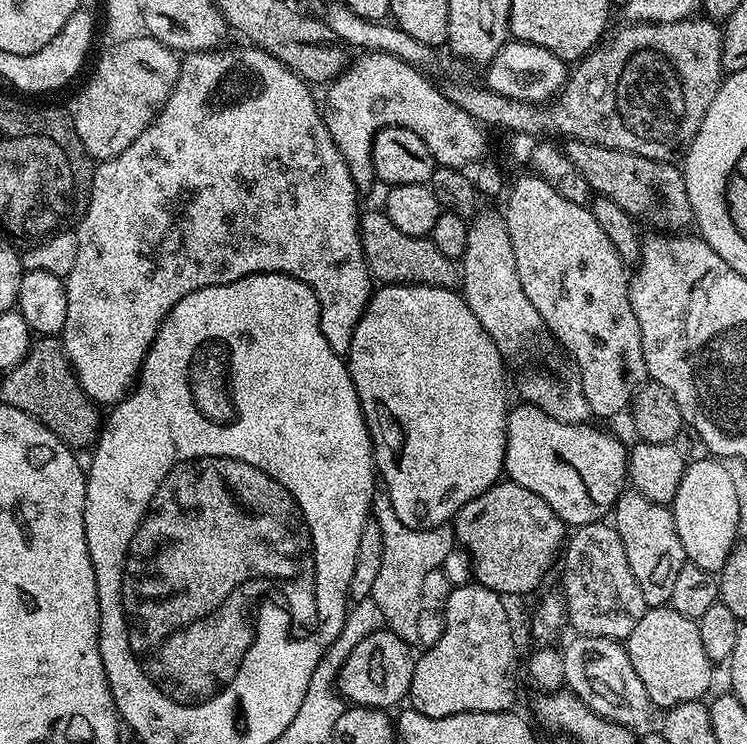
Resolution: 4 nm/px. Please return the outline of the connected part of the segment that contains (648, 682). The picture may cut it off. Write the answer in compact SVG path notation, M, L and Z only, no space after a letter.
M670 606L648 608L638 618L638 626L630 630L626 641L630 666L642 678L646 694L653 705L660 710L678 706L682 702L700 700L712 684L714 661L708 657L698 634L696 621L678 614Z

